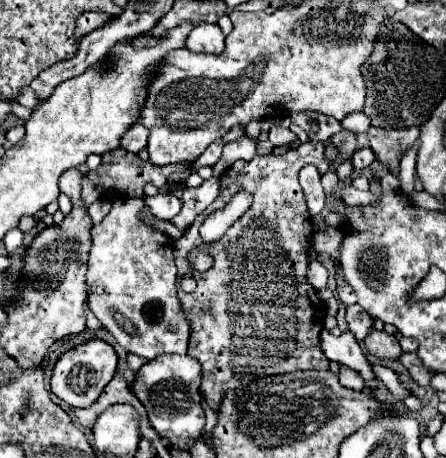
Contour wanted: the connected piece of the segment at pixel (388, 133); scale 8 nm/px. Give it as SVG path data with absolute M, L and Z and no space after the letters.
M410 126L406 129L380 129L372 127L368 133L370 147L376 153L376 157L388 165L392 175L398 175L398 163L402 149L408 149L412 141L416 141L420 135L418 126Z

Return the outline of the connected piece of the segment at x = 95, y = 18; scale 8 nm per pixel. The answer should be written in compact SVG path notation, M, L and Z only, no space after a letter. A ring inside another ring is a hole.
M86 11L76 19L76 39L80 41L84 35L108 25L112 21L112 15L104 11Z

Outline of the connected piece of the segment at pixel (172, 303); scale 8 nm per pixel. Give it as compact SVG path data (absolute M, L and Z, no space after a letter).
M142 197L118 199L110 213L92 227L92 249L88 259L88 305L116 343L128 353L154 359L162 353L186 355L190 323L178 299L178 269L172 255L172 239L140 219Z

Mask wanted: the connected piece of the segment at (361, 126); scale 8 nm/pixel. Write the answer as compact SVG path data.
M354 113L342 121L342 129L352 129L354 133L366 133L370 129L370 119L364 113Z

